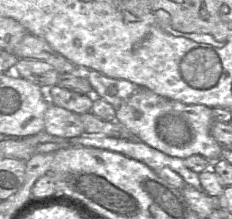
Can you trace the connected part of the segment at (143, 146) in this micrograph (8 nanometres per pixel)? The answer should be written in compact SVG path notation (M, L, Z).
M42 131L36 135L26 137L26 142L31 145L68 143L74 144L74 147L97 147L118 152L146 164L153 170L169 167L182 176L186 185L204 191L199 181L199 174L189 169L184 163L184 159L169 156L140 140L114 138L102 134L83 134L78 137L62 138Z

